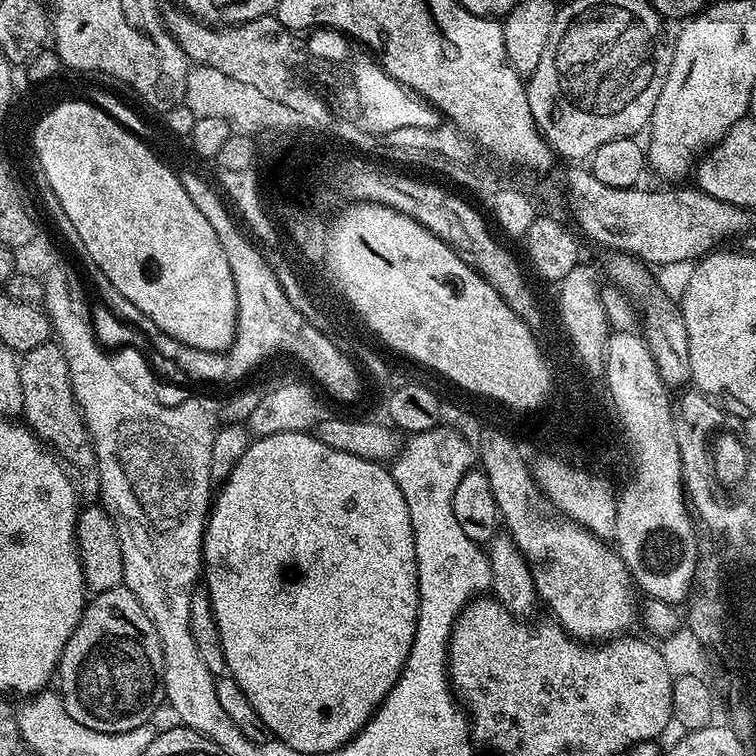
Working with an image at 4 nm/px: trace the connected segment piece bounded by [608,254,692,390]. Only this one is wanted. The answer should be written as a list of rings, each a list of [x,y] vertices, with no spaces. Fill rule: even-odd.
[[[612,254],[608,260],[608,272],[612,275],[611,283],[623,290],[633,301],[645,304],[644,341],[650,346],[650,354],[654,354],[654,362],[658,366],[658,374],[669,390],[680,390],[691,381],[690,358],[688,357],[688,339],[684,317],[680,315],[679,307],[668,296],[660,293],[656,280],[649,269],[635,256]]]

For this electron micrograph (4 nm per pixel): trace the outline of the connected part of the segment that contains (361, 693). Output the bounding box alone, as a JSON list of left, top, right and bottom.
[202,432,420,754]

